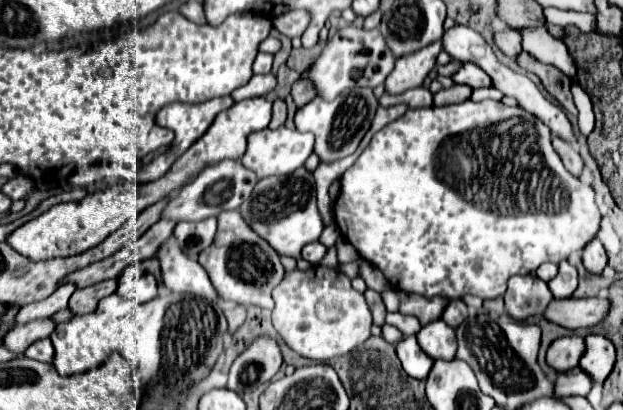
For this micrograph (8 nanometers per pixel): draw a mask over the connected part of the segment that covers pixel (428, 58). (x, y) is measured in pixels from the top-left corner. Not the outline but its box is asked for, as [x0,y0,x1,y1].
[385,40,443,94]

